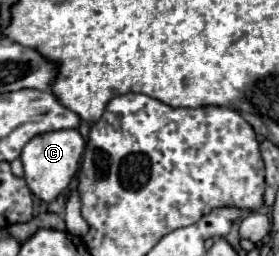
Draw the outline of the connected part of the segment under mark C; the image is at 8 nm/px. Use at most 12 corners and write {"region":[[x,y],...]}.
{"region":[[76,129],[36,135],[22,149],[24,179],[44,203],[76,175]]}

